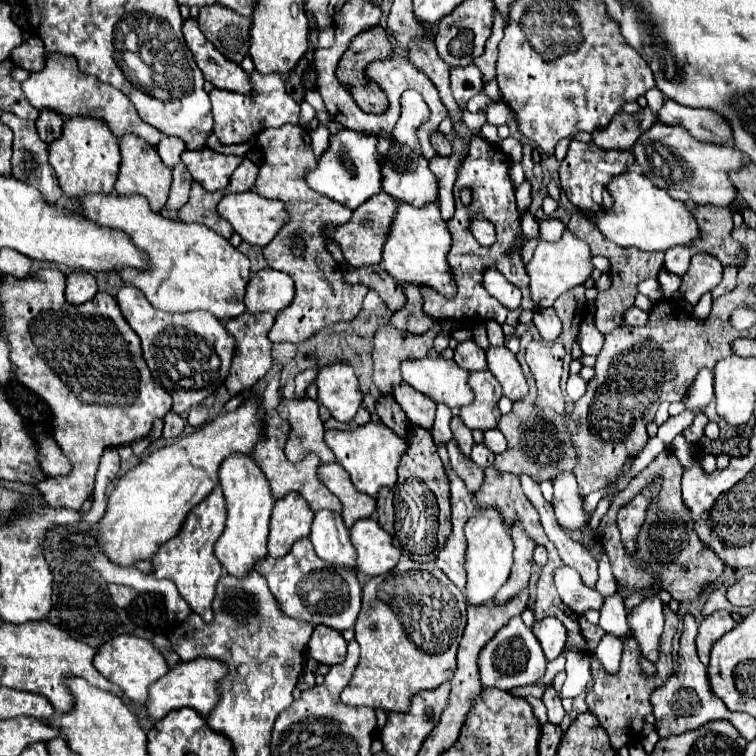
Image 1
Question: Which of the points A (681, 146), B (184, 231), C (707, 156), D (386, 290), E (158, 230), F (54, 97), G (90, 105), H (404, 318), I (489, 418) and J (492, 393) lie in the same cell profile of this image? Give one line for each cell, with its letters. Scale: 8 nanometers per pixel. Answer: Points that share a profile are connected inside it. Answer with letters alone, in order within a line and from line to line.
A C
B E
D
F G
H
I J

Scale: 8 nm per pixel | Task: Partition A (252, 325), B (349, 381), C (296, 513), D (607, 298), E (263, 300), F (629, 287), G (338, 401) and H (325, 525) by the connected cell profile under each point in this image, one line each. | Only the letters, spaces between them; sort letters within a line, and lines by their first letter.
A
B G
C
D F
E
H

